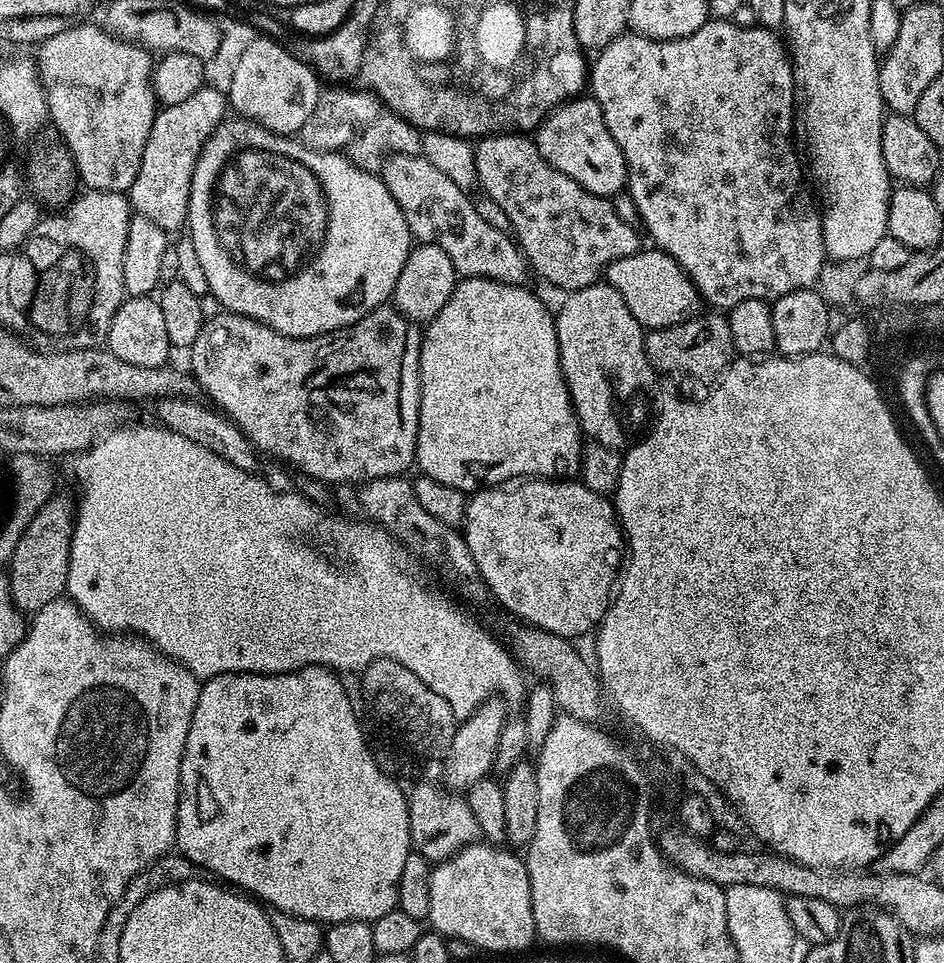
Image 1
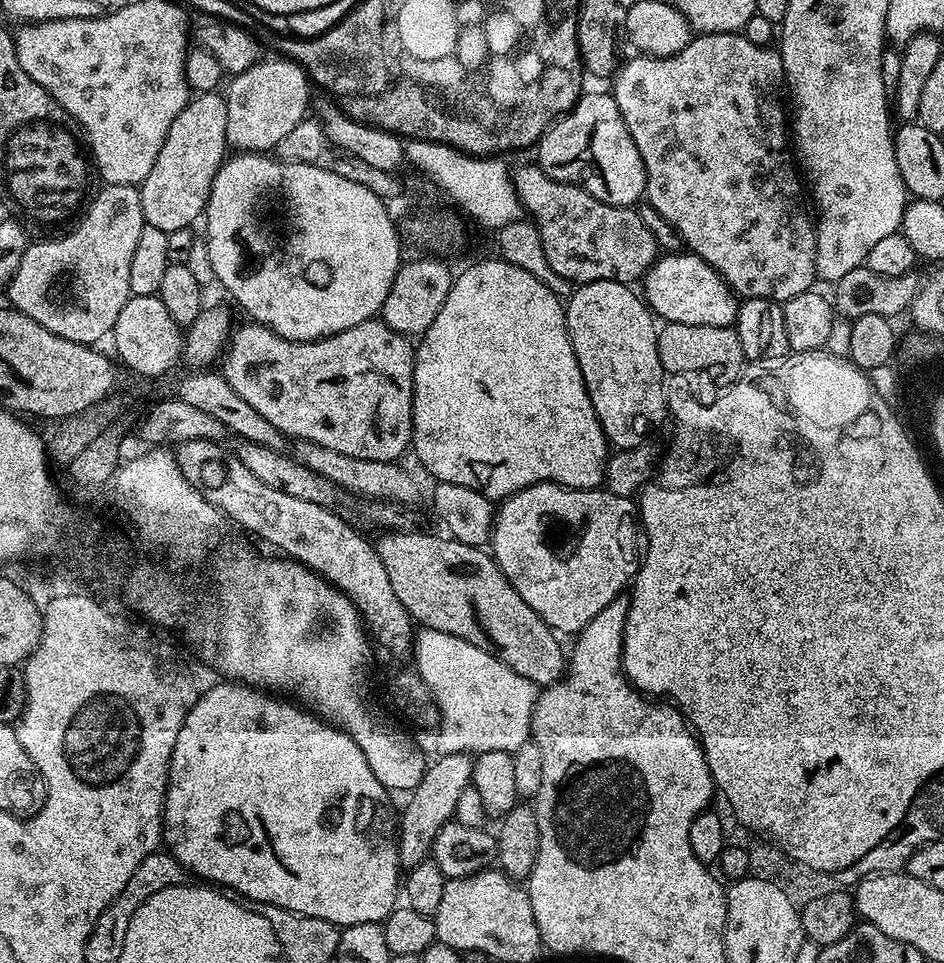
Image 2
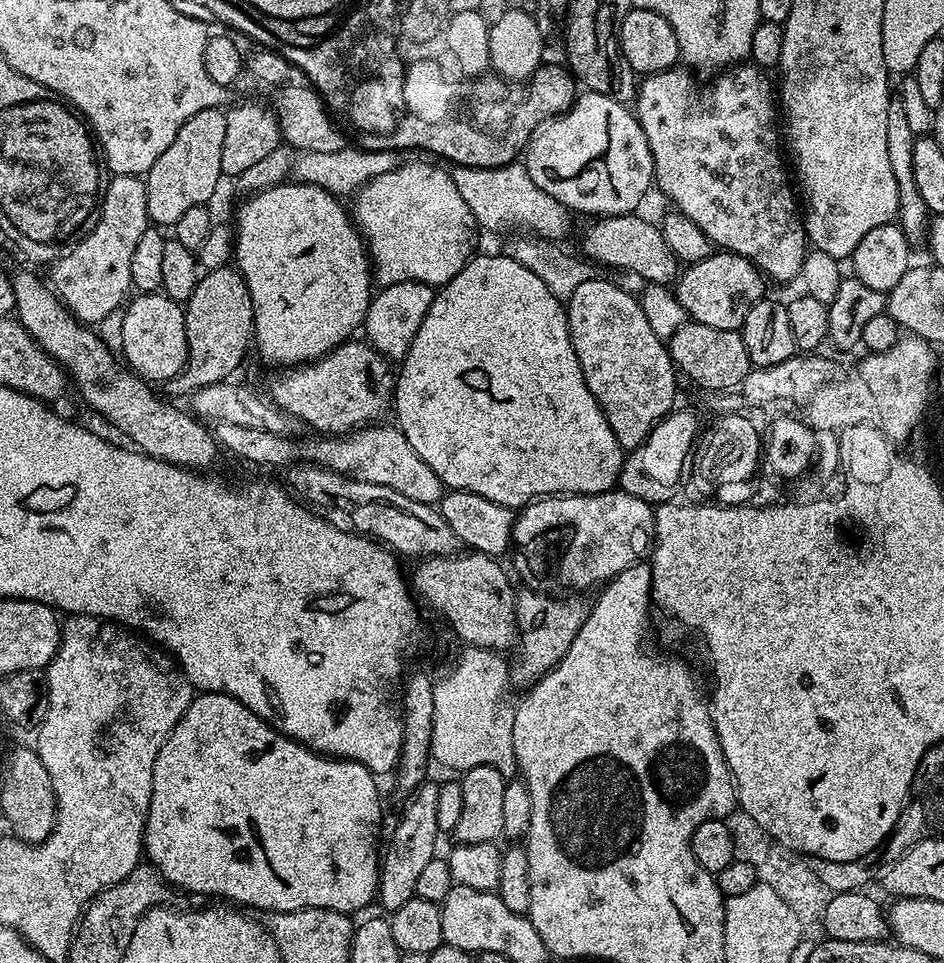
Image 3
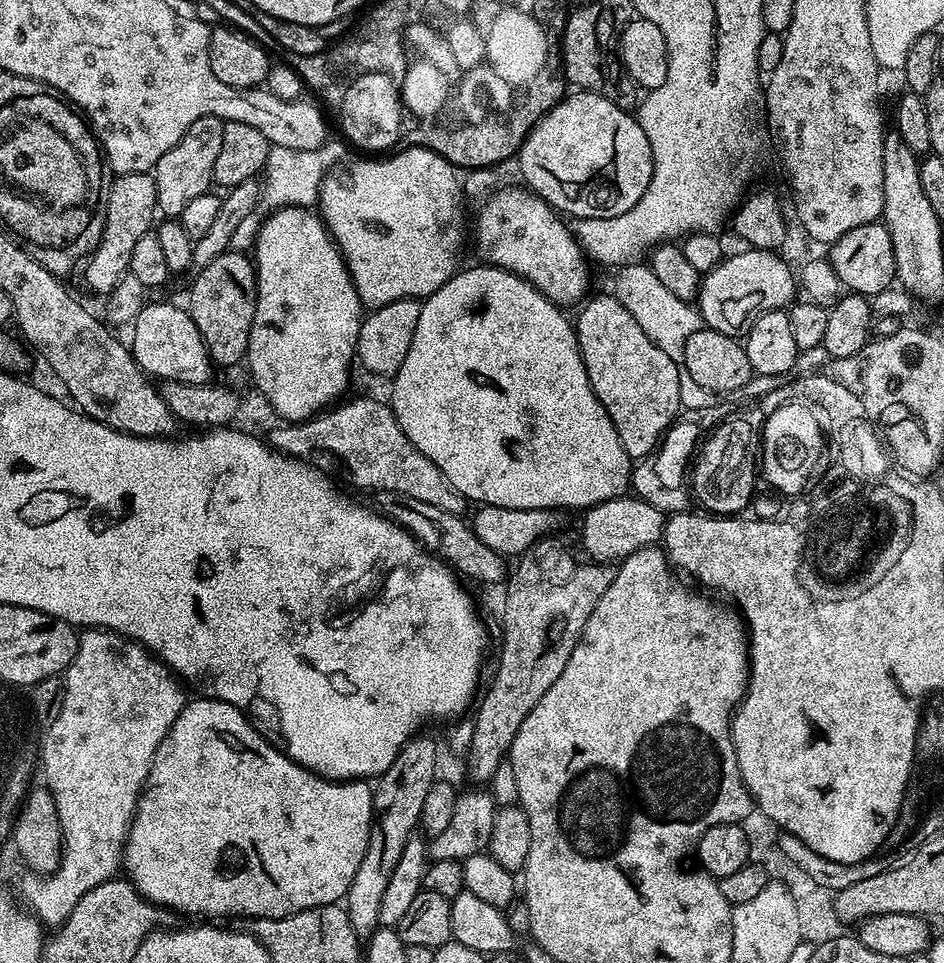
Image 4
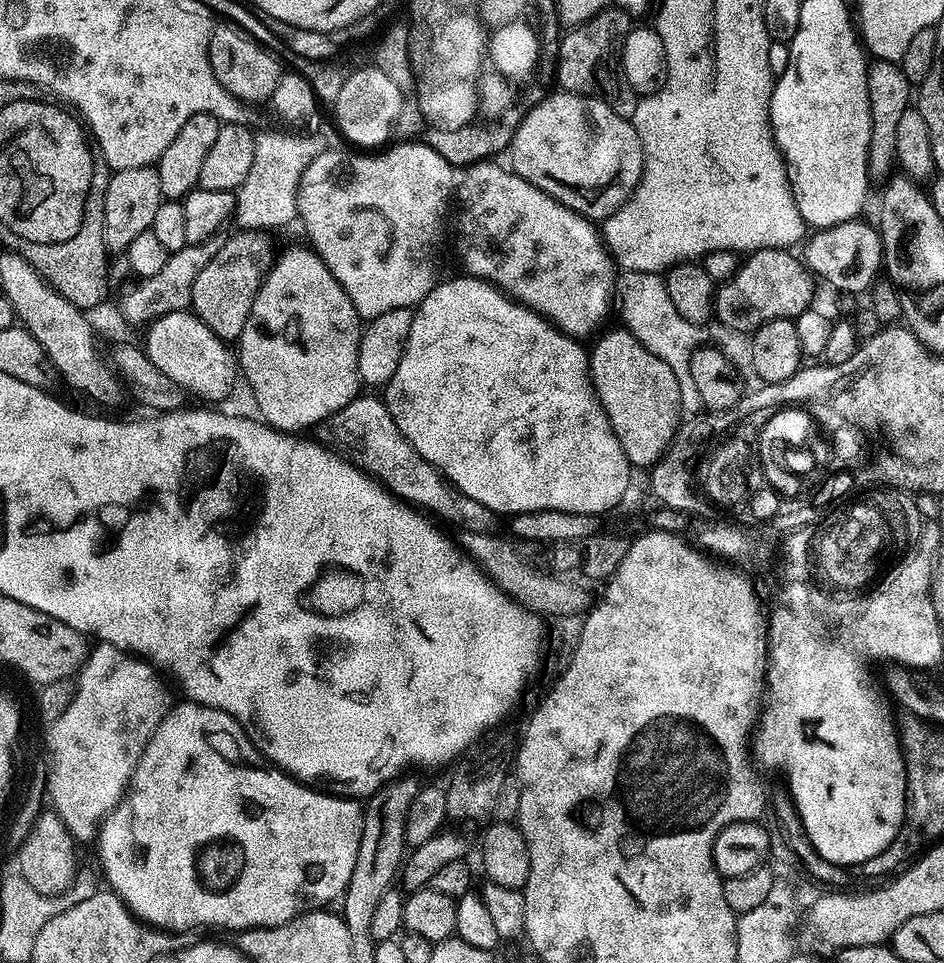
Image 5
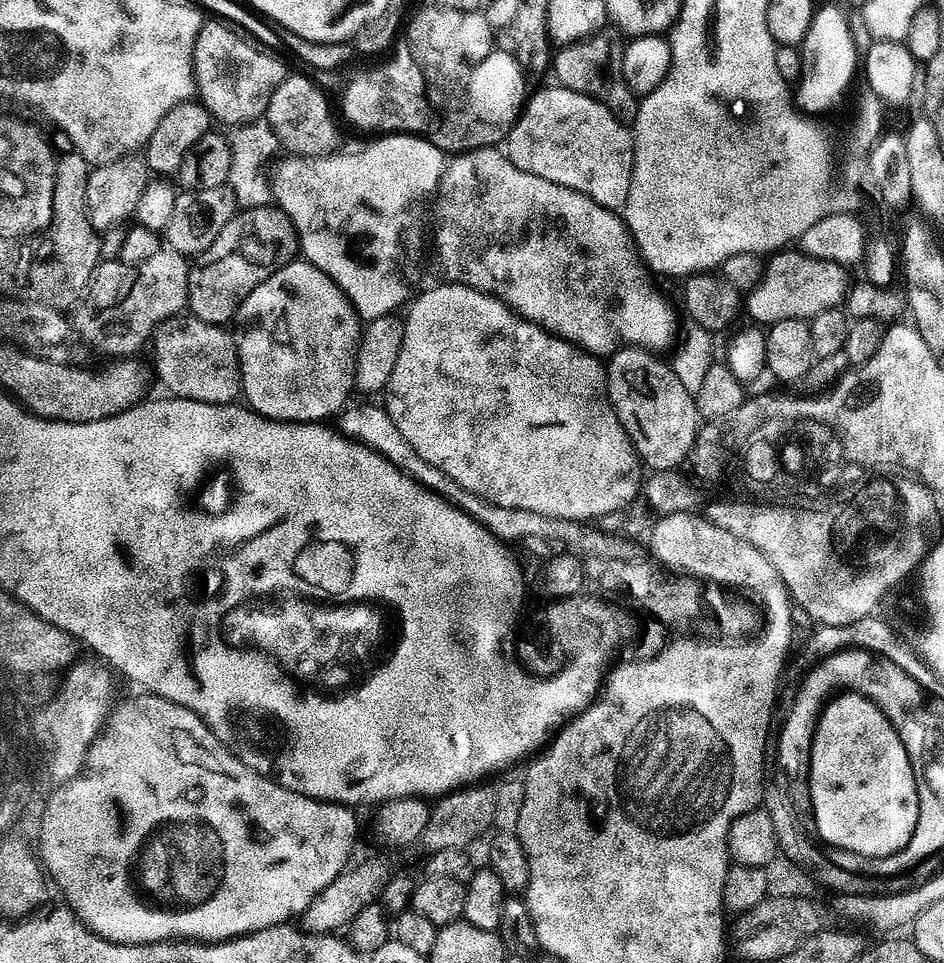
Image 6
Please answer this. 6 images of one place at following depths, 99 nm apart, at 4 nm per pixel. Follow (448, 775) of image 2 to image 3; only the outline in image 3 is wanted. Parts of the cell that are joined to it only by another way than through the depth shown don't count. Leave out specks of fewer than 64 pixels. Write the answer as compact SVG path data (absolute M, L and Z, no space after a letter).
M425 782L411 795L408 806L400 816L396 829L392 832L392 841L388 849L383 849L382 859L378 864L378 904L385 908L385 913L397 912L406 902L416 895L418 878L422 869L437 859L436 839L442 836L438 826L438 790L440 784Z

